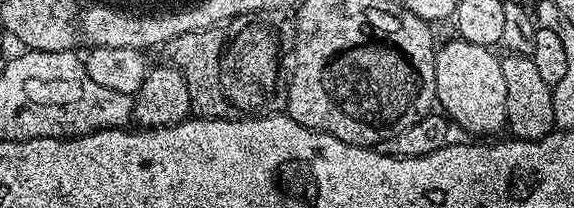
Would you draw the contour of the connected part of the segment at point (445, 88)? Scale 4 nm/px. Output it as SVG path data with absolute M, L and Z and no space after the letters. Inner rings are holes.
M451 38L434 54L437 107L453 123L478 138L493 137L490 136L493 132L506 128L508 93L504 87L502 61L497 55L494 57L494 54L489 48L457 38Z

